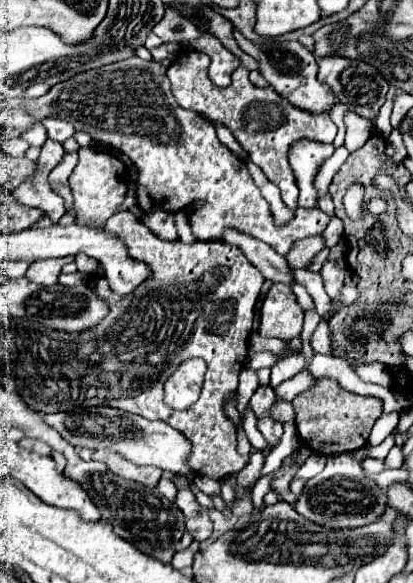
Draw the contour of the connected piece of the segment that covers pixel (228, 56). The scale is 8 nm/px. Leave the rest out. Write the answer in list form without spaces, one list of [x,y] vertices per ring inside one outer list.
[[[201,35],[199,39],[189,43],[191,49],[197,49],[201,53],[207,53],[211,58],[208,75],[211,81],[218,87],[226,87],[231,83],[231,73],[241,67],[241,61],[237,55],[233,55],[219,39],[213,35]]]

